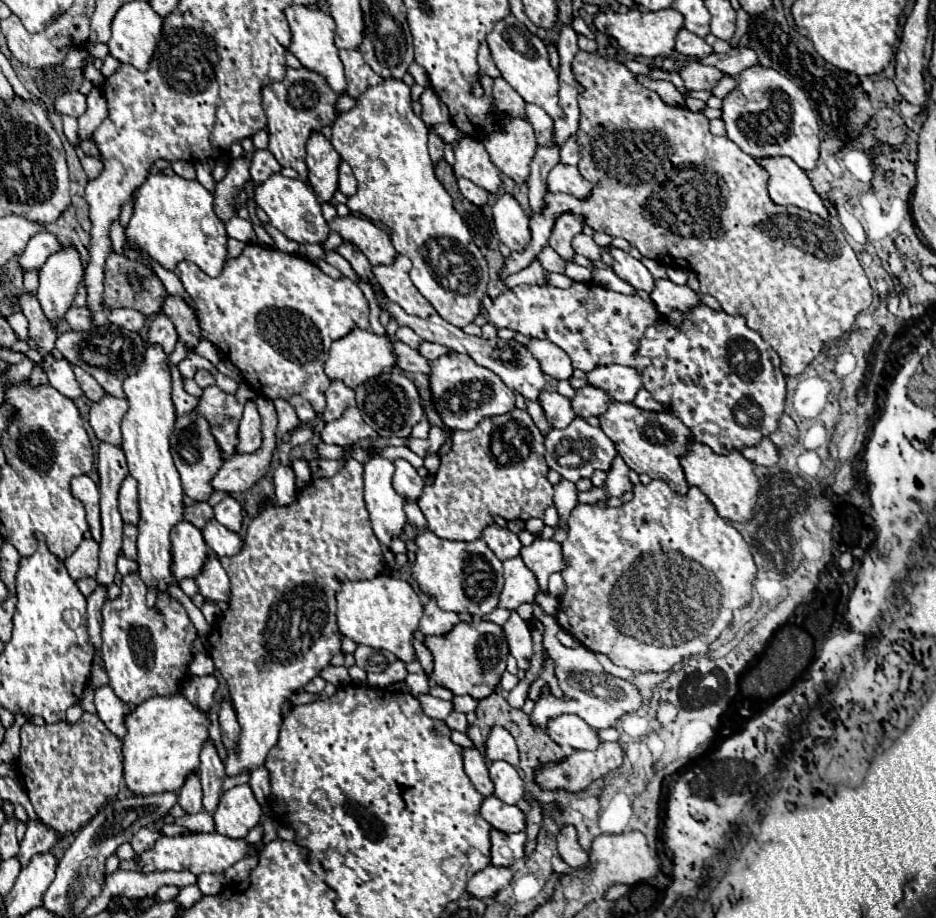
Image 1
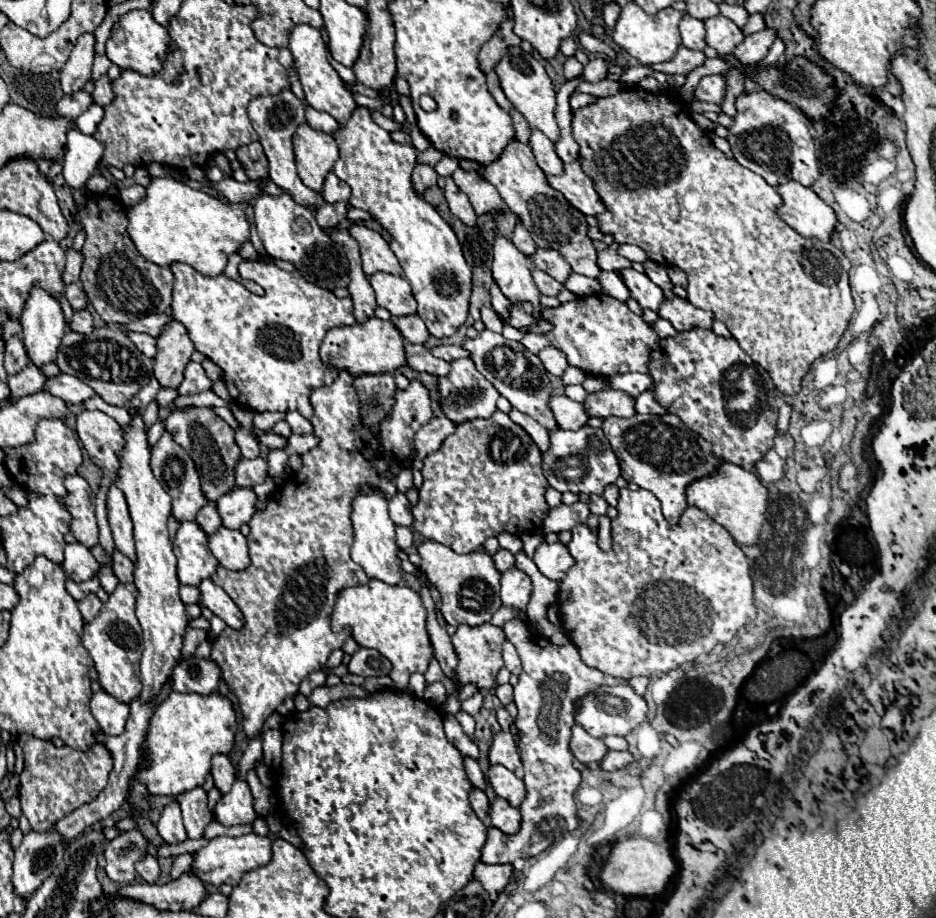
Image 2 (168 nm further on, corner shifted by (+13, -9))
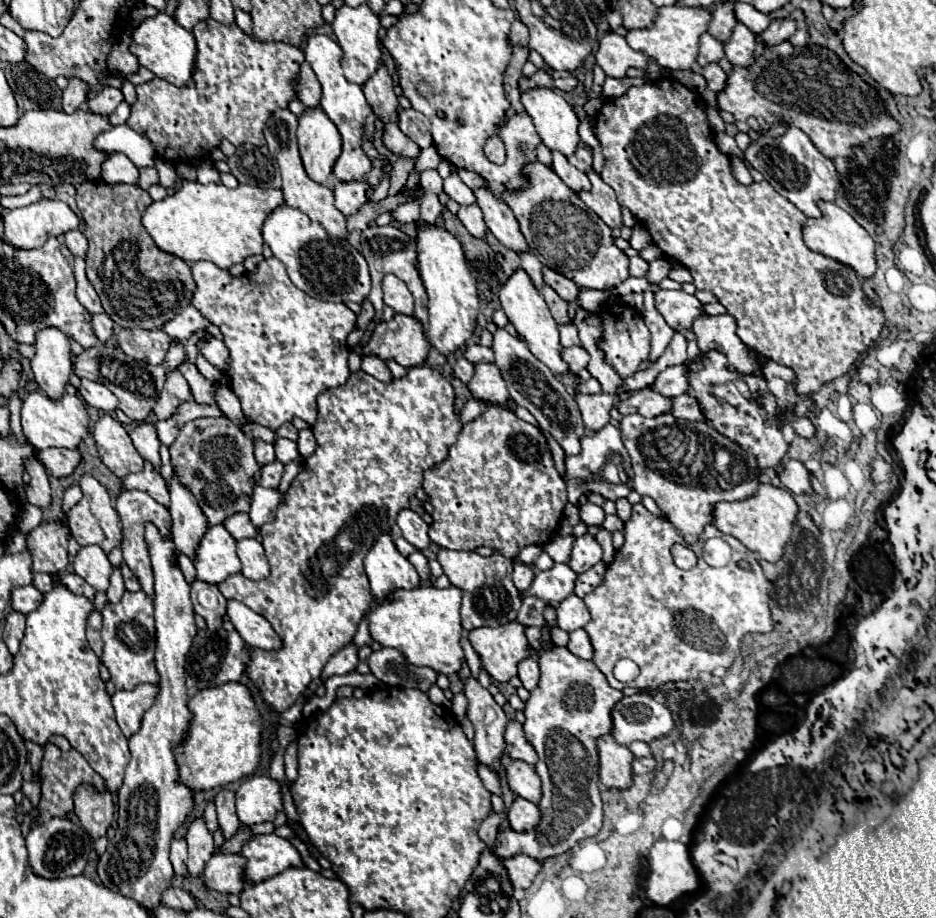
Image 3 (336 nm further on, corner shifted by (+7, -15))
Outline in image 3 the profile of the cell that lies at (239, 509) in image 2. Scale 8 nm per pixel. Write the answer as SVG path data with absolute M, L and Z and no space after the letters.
M256 486L254 488L254 496L252 496L252 504L250 504L250 518L254 520L254 526L262 526L266 522L274 522L276 518L276 508L278 504L282 504L284 494L278 488L264 488L264 486Z

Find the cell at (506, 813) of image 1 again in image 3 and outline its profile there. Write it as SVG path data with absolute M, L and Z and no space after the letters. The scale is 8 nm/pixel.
M516 798L508 810L508 822L516 832L530 832L540 824L540 808L526 798Z

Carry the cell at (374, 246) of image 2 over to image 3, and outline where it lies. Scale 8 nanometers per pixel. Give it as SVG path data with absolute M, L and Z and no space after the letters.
M374 226L374 228L366 228L362 232L362 256L366 258L368 262L368 268L370 268L370 276L372 276L372 292L368 296L368 300L372 302L374 310L376 310L376 316L372 318L372 322L368 324L368 328L364 330L364 336L360 338L360 346L364 346L376 324L382 320L382 288L380 288L380 282L386 274L394 274L398 276L400 280L406 282L406 286L410 288L410 292L414 294L414 300L416 300L416 308L414 308L414 318L418 318L422 322L422 326L426 328L426 320L428 320L428 308L426 308L426 290L424 290L424 284L422 284L422 278L420 278L420 272L416 268L416 256L418 256L418 250L416 250L416 240L412 240L408 234L404 234L402 230L394 228L394 226Z

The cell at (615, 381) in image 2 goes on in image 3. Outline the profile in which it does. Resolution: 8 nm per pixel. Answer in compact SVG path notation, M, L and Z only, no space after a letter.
M688 364L668 366L654 380L654 390L656 392L662 392L664 396L680 396L680 394L686 394L688 388L690 388L688 372L690 372L688 370Z

